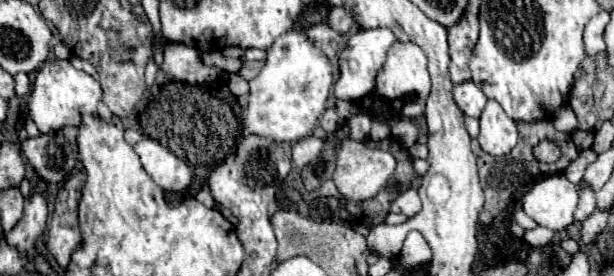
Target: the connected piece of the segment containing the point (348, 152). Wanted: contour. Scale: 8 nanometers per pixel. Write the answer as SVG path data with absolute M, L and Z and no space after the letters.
M346 139L340 145L340 153L336 159L336 171L334 171L334 183L338 187L338 191L346 197L346 199L354 199L354 201L364 201L374 197L390 179L390 175L394 173L396 161L388 151L380 151L380 149L370 149L360 141L354 139Z

